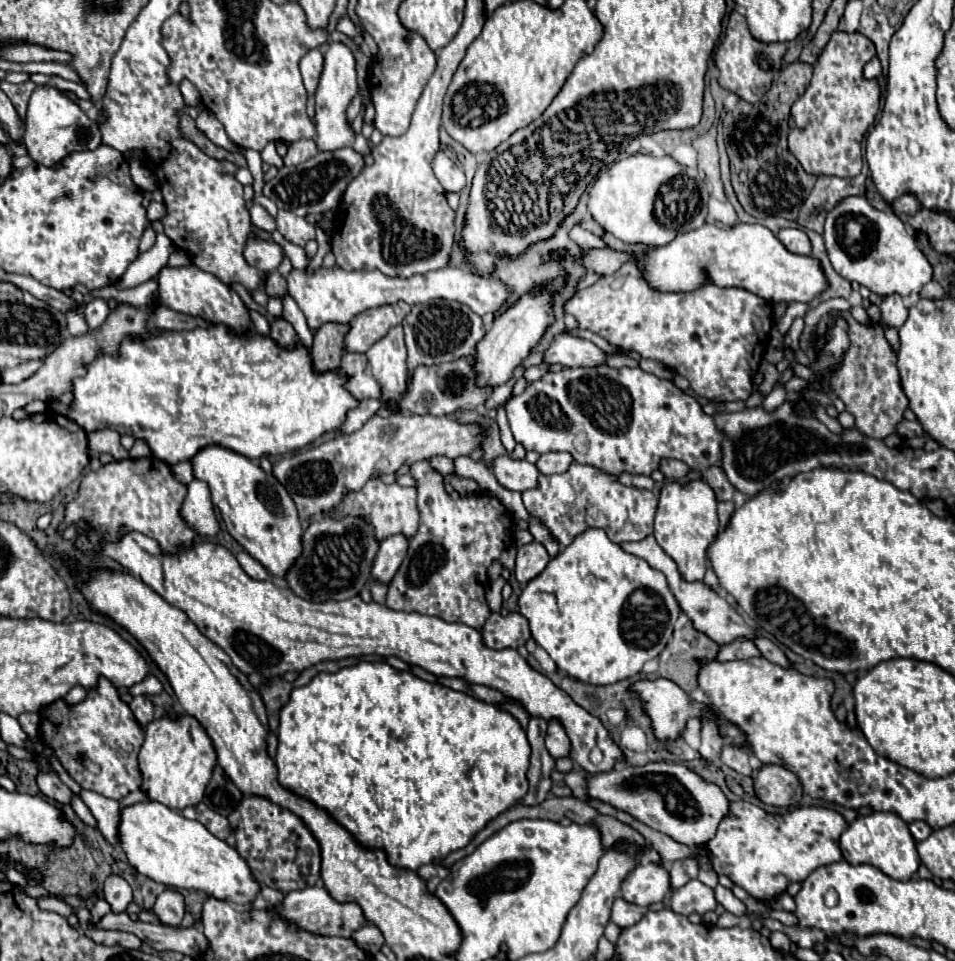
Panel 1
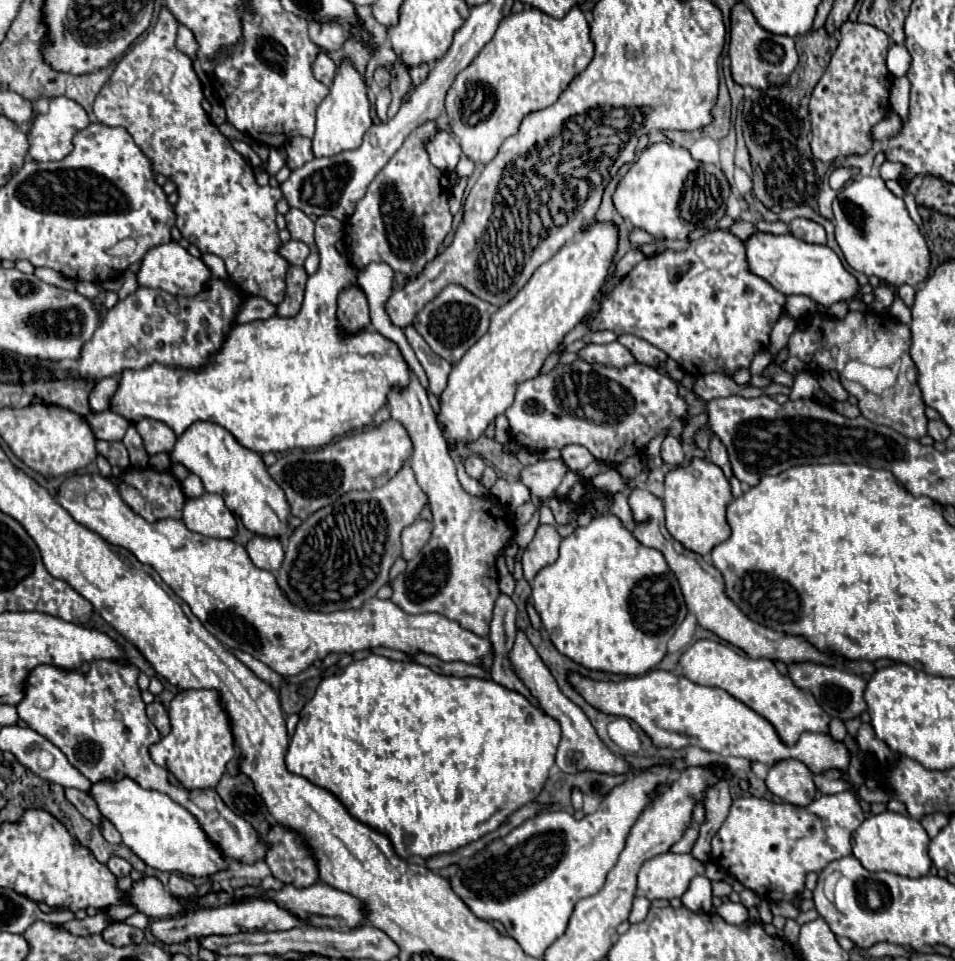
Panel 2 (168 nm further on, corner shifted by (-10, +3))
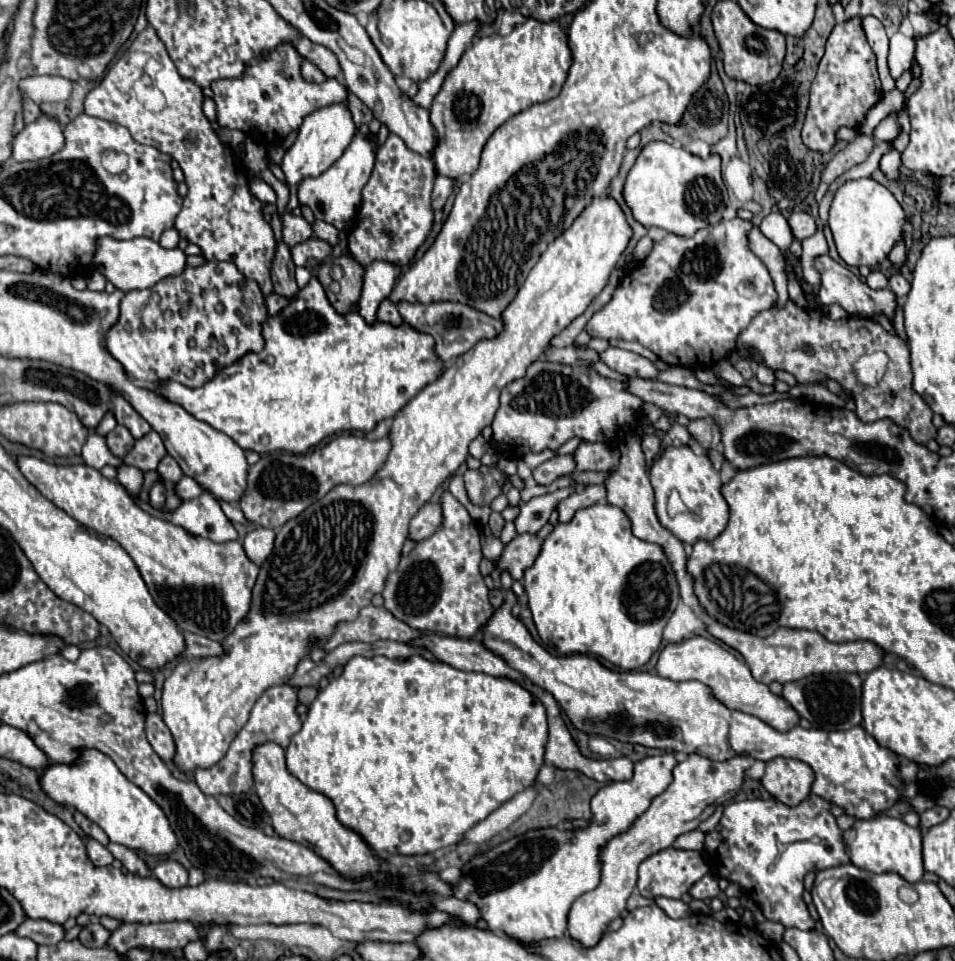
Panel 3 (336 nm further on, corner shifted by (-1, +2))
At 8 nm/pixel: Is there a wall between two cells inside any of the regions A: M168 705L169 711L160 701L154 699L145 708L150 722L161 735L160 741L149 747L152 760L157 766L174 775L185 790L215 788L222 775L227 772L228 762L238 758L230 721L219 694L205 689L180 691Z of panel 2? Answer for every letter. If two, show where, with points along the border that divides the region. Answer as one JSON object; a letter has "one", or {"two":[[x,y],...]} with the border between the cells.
{"A":{"two":[[169,711],[168,720],[170,728],[166,734],[161,736]]}}

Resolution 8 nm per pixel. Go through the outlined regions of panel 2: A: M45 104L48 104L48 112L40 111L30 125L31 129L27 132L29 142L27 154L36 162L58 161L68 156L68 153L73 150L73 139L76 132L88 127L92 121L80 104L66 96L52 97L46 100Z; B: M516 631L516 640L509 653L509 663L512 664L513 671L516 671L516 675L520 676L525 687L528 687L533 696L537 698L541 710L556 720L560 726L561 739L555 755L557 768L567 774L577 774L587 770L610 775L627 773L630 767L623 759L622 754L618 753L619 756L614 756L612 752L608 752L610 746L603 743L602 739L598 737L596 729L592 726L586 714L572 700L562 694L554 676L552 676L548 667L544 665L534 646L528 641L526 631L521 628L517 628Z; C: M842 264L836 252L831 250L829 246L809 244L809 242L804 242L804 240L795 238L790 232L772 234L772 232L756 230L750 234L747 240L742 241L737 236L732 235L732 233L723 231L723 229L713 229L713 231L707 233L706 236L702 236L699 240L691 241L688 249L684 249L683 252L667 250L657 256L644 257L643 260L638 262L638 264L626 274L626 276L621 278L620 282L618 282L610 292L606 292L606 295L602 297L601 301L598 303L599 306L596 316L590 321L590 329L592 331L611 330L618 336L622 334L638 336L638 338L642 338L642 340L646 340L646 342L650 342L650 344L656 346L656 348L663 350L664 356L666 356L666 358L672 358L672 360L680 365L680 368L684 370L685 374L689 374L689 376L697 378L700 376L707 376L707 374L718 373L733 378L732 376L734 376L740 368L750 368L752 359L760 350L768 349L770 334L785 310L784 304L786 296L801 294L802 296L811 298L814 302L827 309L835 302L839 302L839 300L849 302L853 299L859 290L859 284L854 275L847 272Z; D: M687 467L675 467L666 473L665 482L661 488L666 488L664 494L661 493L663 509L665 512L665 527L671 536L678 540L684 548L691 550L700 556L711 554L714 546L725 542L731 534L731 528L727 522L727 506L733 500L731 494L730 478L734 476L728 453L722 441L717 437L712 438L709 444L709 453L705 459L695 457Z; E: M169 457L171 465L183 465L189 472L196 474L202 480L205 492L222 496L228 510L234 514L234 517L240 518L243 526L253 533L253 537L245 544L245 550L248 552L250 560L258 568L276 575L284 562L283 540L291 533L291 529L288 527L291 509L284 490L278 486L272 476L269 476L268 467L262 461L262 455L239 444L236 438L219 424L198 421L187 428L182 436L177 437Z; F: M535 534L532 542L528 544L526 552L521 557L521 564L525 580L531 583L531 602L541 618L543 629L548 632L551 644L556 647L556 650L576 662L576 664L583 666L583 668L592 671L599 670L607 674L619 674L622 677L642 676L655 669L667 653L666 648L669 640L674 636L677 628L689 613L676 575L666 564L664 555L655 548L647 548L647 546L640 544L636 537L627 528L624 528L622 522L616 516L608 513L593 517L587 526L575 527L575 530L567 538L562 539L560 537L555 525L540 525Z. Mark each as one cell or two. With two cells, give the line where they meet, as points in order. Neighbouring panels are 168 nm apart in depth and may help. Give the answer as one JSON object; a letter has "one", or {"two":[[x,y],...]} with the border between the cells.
{"A":"one","B":"one","C":{"two":[[744,241],[747,267],[786,295]]},"D":{"two":[[707,456],[718,467],[728,480]]},"E":{"two":[[253,535],[275,537],[282,540]]},"F":{"two":[[562,539],[555,560],[546,565],[532,579],[532,582]]}}

